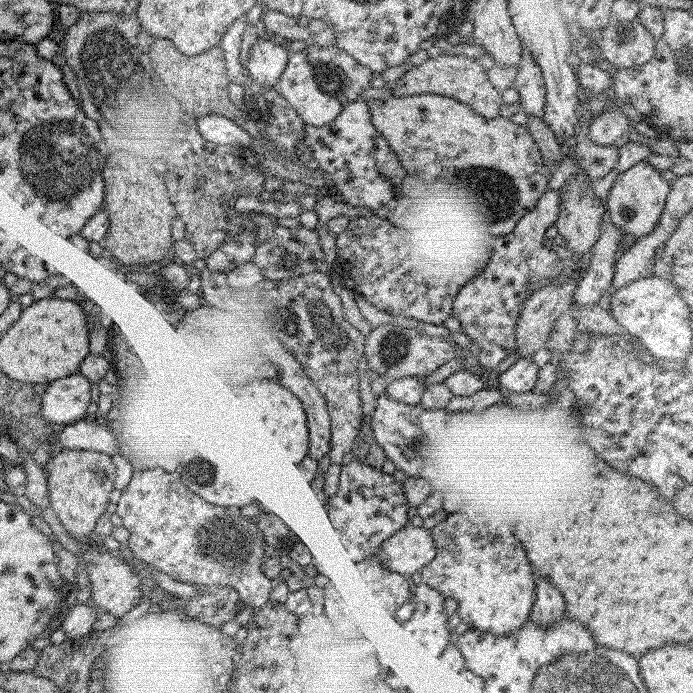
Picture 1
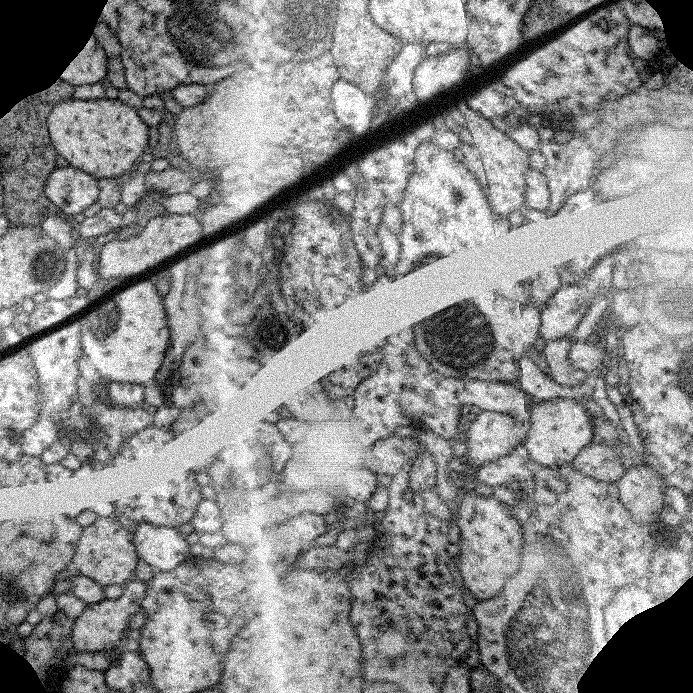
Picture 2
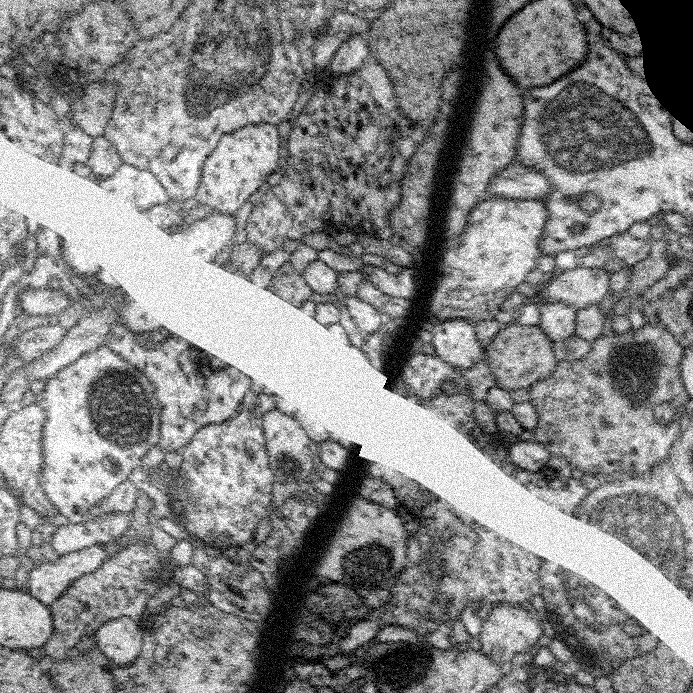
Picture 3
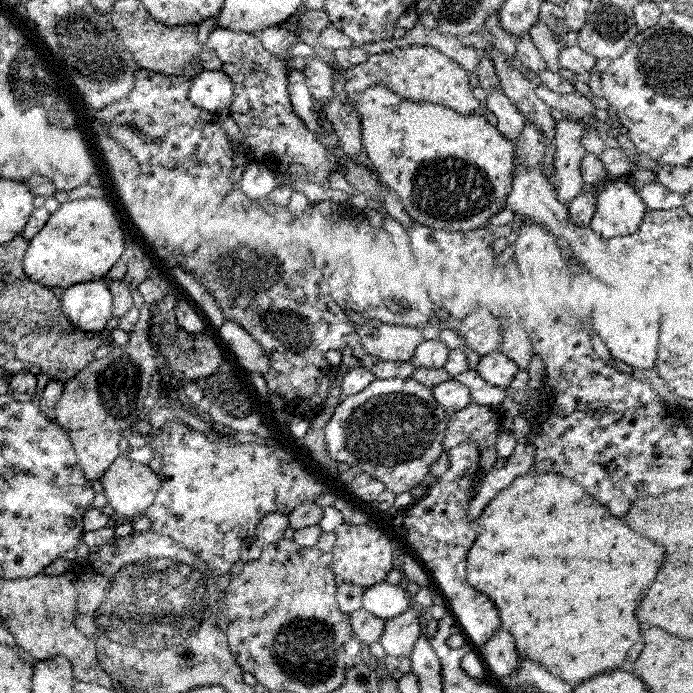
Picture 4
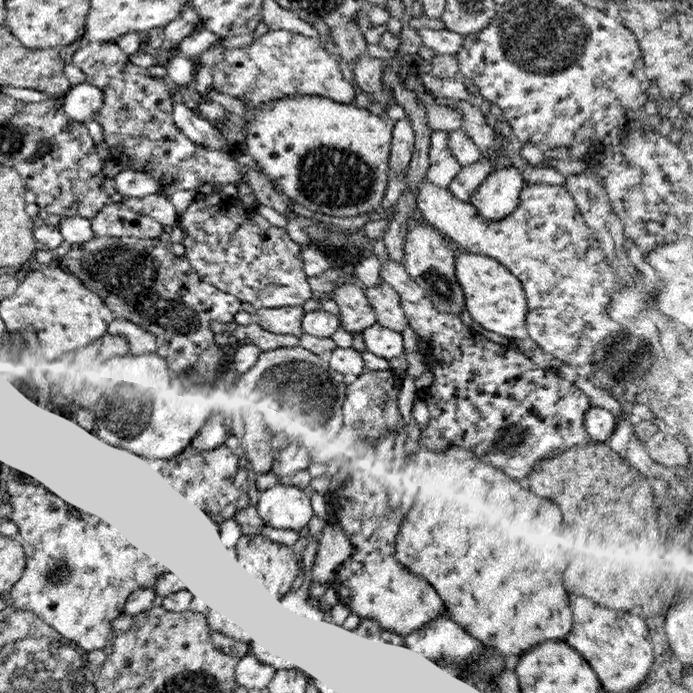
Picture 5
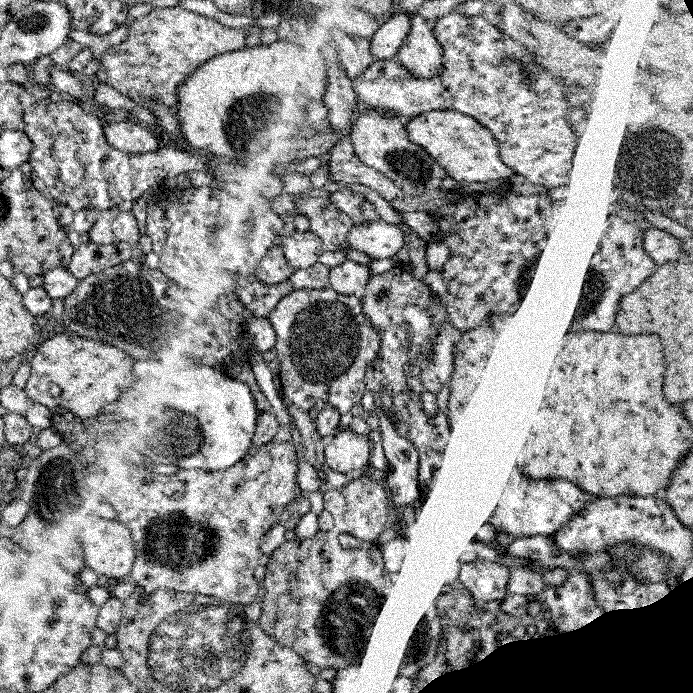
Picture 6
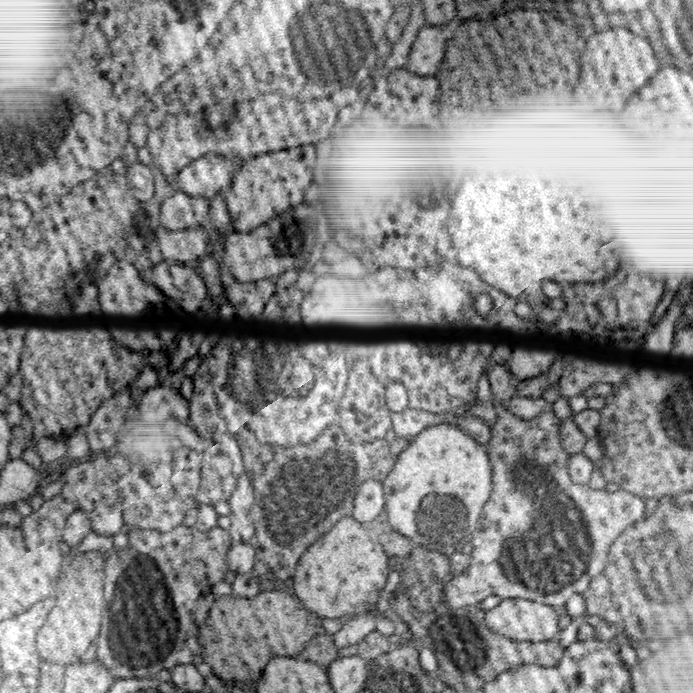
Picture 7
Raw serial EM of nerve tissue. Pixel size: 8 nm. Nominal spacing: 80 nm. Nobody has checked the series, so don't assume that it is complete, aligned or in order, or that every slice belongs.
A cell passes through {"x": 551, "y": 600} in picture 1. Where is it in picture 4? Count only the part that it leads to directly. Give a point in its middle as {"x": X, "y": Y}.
{"x": 497, "y": 658}

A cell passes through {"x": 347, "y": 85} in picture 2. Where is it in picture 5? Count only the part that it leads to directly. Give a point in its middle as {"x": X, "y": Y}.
{"x": 82, "y": 103}

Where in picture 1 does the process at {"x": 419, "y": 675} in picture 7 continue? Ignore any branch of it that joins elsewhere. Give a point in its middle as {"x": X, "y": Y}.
{"x": 14, "y": 409}

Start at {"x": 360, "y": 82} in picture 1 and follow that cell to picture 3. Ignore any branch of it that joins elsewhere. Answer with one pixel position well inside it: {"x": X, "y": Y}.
{"x": 47, "y": 581}

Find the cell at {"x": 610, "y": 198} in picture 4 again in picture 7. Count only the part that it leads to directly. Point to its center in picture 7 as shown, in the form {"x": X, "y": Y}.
{"x": 208, "y": 176}

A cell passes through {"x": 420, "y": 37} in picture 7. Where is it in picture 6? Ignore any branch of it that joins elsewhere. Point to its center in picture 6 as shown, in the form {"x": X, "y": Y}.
{"x": 660, "y": 247}

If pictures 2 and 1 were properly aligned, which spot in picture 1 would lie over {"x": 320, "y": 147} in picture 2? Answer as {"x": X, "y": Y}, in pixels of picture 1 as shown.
{"x": 241, "y": 181}

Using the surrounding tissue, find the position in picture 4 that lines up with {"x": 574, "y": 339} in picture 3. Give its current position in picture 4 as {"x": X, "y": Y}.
{"x": 355, "y": 604}

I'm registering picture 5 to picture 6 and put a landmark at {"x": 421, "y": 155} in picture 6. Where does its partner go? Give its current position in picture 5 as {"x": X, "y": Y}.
{"x": 454, "y": 290}

